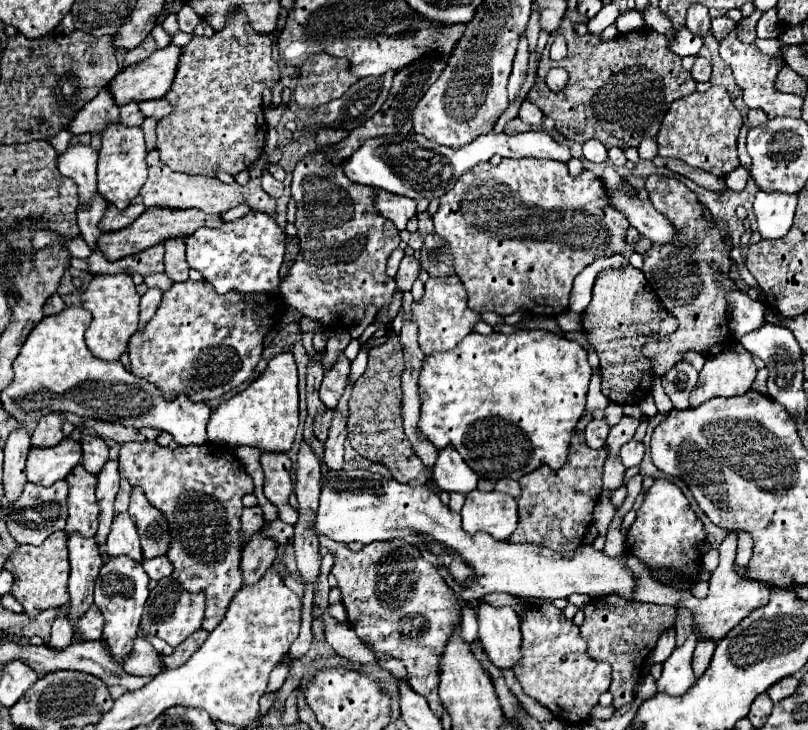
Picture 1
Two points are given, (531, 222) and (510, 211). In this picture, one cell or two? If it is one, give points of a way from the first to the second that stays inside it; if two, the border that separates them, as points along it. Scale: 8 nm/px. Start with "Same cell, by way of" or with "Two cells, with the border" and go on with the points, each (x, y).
Same cell, by way of (523, 213)

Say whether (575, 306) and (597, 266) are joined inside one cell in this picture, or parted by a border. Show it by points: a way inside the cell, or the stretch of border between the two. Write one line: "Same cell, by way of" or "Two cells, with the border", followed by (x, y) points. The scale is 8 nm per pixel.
Same cell, by way of (584, 290)

